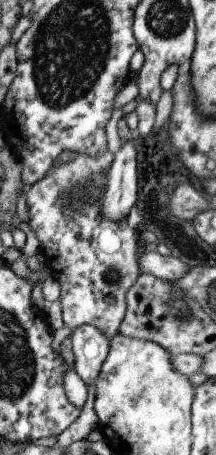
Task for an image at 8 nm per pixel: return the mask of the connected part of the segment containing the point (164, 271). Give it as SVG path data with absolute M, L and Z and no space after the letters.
M141 250L138 256L137 264L139 265L140 273L144 272L156 279L167 282L178 279L184 272L190 269L171 255L162 257L158 252L146 251L145 253L143 250Z

